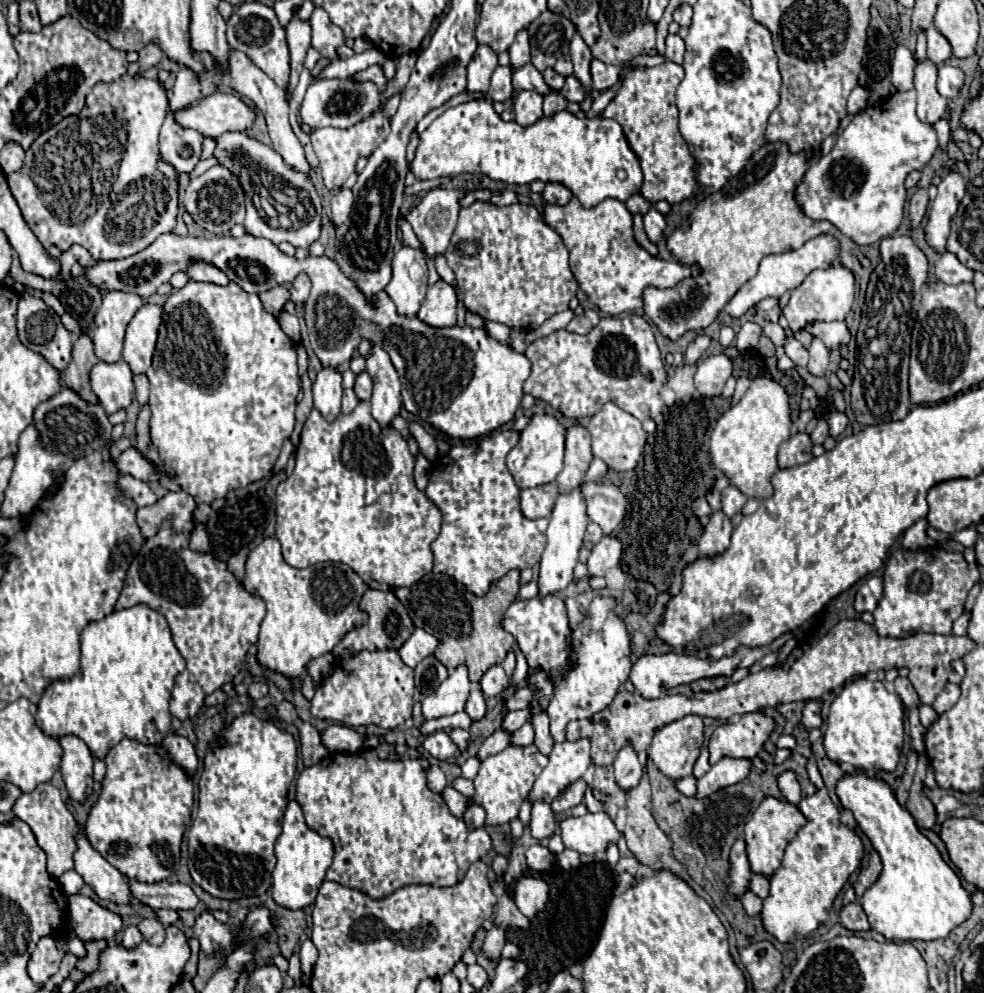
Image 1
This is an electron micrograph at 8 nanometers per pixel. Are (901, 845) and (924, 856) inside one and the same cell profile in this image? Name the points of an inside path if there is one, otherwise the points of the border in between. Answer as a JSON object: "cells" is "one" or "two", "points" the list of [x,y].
{"cells":"one","points":[[913,846]]}

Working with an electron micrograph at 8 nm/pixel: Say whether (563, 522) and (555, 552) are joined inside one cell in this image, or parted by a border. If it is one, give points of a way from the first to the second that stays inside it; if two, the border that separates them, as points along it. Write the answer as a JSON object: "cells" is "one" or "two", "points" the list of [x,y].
{"cells":"one","points":[[563,539]]}

